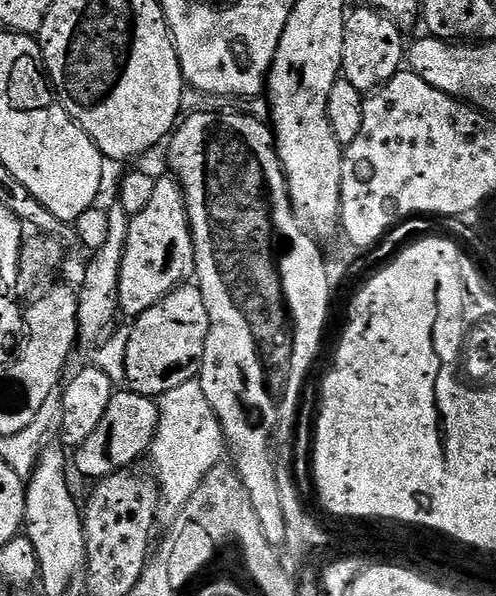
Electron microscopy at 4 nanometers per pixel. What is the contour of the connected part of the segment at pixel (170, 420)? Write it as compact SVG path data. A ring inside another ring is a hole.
M196 379L189 383L183 383L175 387L172 391L157 399L159 406L158 433L155 434L155 444L149 450L150 460L155 460L154 472L157 474L157 480L161 490L161 497L164 502L167 501L175 509L182 510L186 506L187 500L193 495L193 491L200 487L202 481L209 475L215 465L220 464L225 457L225 438L223 428L213 411L209 407L209 401L203 397L204 392L199 381ZM175 401L197 401L199 405L187 405L183 409L183 425L175 425Z

